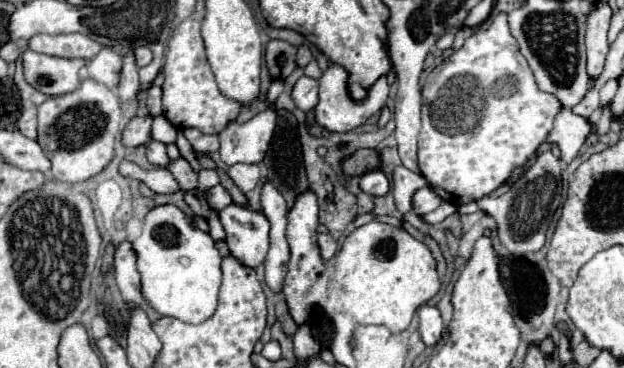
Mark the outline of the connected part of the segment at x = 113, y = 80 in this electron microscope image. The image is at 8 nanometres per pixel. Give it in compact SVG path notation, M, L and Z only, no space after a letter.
M101 48L101 52L87 62L87 76L113 88L119 84L121 64L121 56L115 50Z

